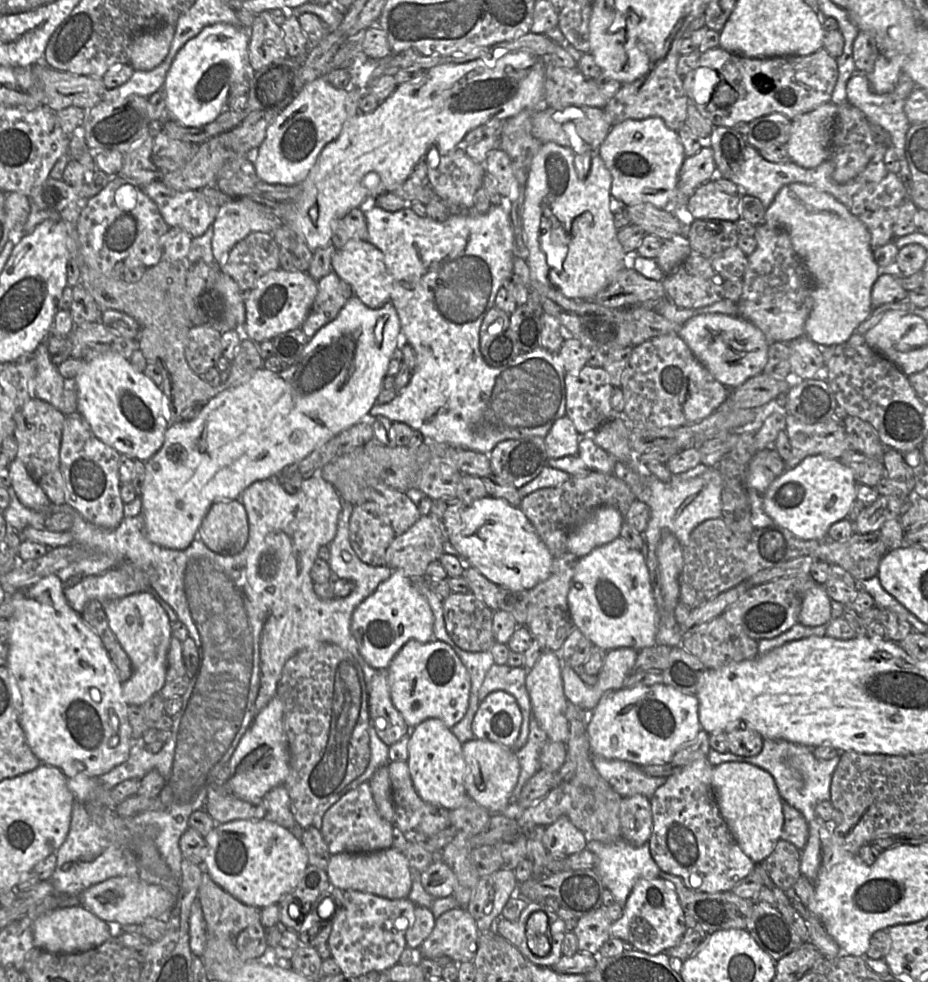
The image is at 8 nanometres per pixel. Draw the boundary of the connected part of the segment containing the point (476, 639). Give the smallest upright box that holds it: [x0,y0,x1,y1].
[443,592,496,652]

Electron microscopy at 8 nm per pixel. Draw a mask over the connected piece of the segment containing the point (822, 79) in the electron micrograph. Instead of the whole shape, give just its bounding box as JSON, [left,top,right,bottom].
[682,46,838,127]

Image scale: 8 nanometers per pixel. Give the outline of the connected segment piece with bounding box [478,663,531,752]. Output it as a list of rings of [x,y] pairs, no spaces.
[[[493,664],[488,670],[480,688],[478,700],[481,703],[493,691],[505,691],[517,701],[522,713],[522,725],[513,751],[521,749],[527,742],[530,730],[531,702],[526,689],[525,667],[511,667],[508,664]]]

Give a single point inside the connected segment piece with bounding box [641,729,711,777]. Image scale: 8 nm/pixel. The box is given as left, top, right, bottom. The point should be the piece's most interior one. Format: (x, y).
(699, 748)

